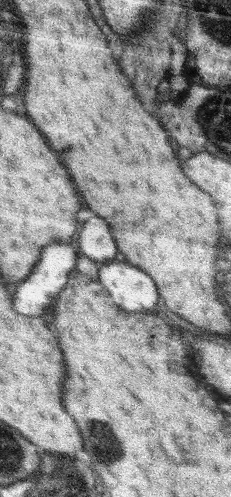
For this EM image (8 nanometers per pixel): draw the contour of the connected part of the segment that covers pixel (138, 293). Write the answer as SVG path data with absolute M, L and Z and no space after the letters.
M113 261L109 265L102 265L97 280L125 311L153 309L159 301L157 287L151 277L131 263Z

